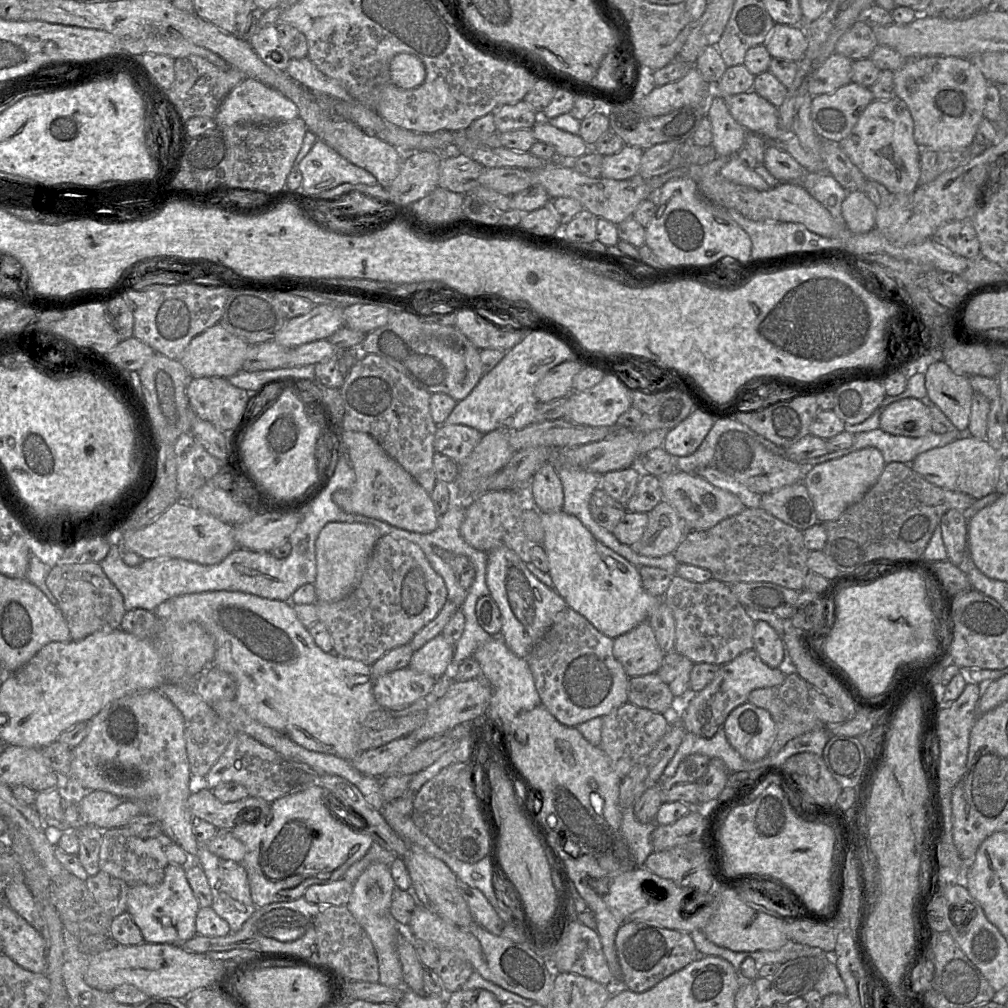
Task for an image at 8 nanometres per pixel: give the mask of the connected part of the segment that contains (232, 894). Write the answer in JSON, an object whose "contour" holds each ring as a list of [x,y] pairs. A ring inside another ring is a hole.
{"contour":[[[204,844],[199,845],[197,863],[203,869],[212,893],[212,908],[219,917],[228,922],[230,932],[239,931],[242,925],[256,911],[252,901],[247,872],[241,863],[222,859],[211,853]]]}

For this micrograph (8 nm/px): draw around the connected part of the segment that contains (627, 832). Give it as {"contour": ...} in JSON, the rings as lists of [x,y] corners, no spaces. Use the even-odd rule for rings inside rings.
{"contour":[[[634,807],[622,810],[621,833],[637,866],[643,866],[648,856],[654,852],[651,844],[654,829],[655,822],[641,823],[636,819]]]}

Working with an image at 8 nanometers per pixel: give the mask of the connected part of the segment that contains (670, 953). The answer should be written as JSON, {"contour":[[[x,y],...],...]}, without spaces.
{"contour":[[[631,921],[620,926],[615,945],[622,969],[622,985],[642,993],[696,960],[697,949],[691,934],[645,922]]]}

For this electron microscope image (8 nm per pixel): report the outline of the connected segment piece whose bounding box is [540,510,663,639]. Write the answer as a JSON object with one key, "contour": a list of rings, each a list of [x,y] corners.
{"contour":[[[563,510],[540,512],[540,519],[544,529],[542,546],[548,558],[548,573],[555,591],[565,600],[568,607],[585,617],[599,632],[612,639],[648,621],[659,602],[663,601],[663,597],[655,597],[645,591],[638,567],[598,541],[574,515]]]}

